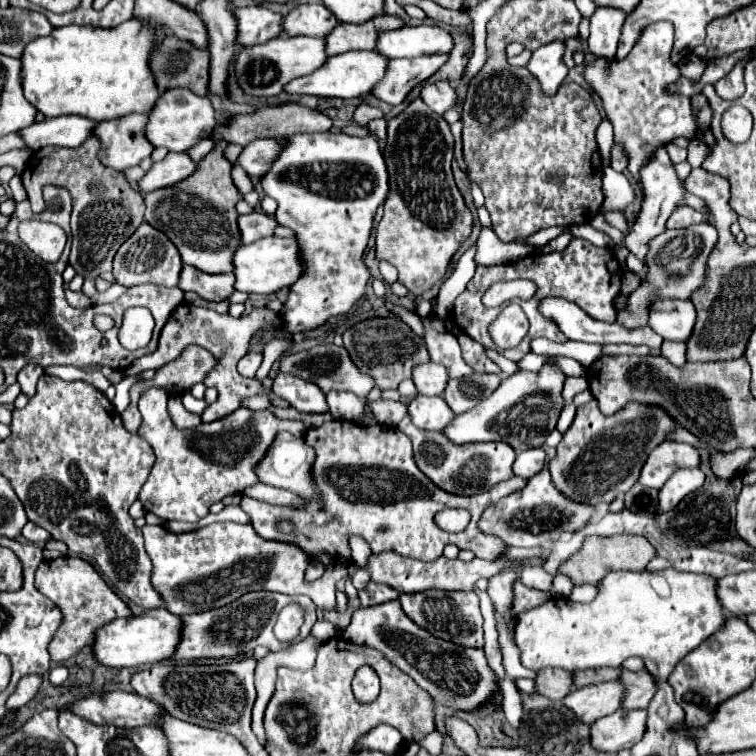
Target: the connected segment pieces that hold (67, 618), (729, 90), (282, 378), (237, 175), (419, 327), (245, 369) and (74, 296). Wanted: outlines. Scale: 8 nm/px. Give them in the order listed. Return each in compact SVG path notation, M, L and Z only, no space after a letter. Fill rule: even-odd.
M65 556L65 558L41 562L35 572L35 588L47 598L51 598L63 614L61 626L57 628L49 644L49 654L53 662L63 662L75 656L81 648L89 646L93 632L99 626L111 622L113 618L131 616L131 610L127 608L127 604L103 582L103 578L95 572L95 568L87 560L77 556ZM85 604L87 604L87 610L85 610Z
M747 60L738 62L731 72L714 84L717 94L725 100L735 100L741 97L745 91L743 83L743 66Z
M279 372L277 378L273 380L271 388L275 390L275 394L285 398L299 412L307 412L307 414L325 414L327 412L325 394L313 382Z
M235 166L231 176L233 176L233 184L235 184L241 195L245 195L253 190L253 184L251 184L251 180L243 168Z
M395 306L392 309L392 313L398 314L401 320L405 322L405 324L407 324L413 332L415 332L415 334L424 340L424 327L421 318L415 314L414 311L409 311L405 308Z
M249 350L249 352L237 362L237 370L239 370L239 374L241 374L241 376L247 376L247 378L255 378L255 372L259 370L261 360L263 360L263 356L261 356L259 352Z
M65 288L65 296L67 296L67 302L73 306L73 308L89 308L91 306L91 300L87 296L83 296L81 292L73 292L69 288Z

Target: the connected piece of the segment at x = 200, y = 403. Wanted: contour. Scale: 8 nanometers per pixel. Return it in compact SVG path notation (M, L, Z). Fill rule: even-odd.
M185 392L181 395L182 403L184 407L193 413L201 415L207 407L205 399L196 399L190 393Z

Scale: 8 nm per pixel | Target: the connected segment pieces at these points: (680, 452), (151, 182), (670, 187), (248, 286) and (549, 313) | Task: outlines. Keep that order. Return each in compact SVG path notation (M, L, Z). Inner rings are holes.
M667 440L659 444L647 458L639 482L647 488L659 490L675 470L679 468L695 468L699 464L699 450L689 444Z
M169 152L165 156L165 160L153 164L151 170L145 172L145 176L139 180L139 192L147 194L153 190L171 186L171 184L187 178L193 172L195 172L195 162L191 162L187 154Z
M657 146L653 156L649 158L649 162L641 166L639 176L641 176L641 184L643 184L643 204L641 204L641 212L637 216L635 226L631 228L629 234L625 235L623 242L631 254L635 254L641 262L645 262L645 256L649 252L649 242L665 230L665 222L671 216L671 212L677 208L677 204L683 200L685 188L673 170L673 164L669 160L665 146Z
M267 236L251 244L241 244L233 254L233 276L235 290L247 294L273 294L279 288L291 286L303 270L303 264L297 258L297 242L293 238Z
M543 298L539 302L539 312L545 314L545 318L555 320L559 330L565 332L565 336L569 340L581 340L581 342L597 342L597 344L645 344L651 350L659 350L663 338L659 338L659 334L655 334L649 326L641 326L641 328L625 328L617 322L607 324L607 322L599 322L599 320L591 320L585 312L581 312L575 304L563 300L563 298Z

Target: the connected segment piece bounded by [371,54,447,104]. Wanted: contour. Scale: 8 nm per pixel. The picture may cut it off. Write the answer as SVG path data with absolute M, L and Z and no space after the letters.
M447 54L389 60L385 76L371 88L371 94L387 104L401 104L413 86L427 80L447 60Z

